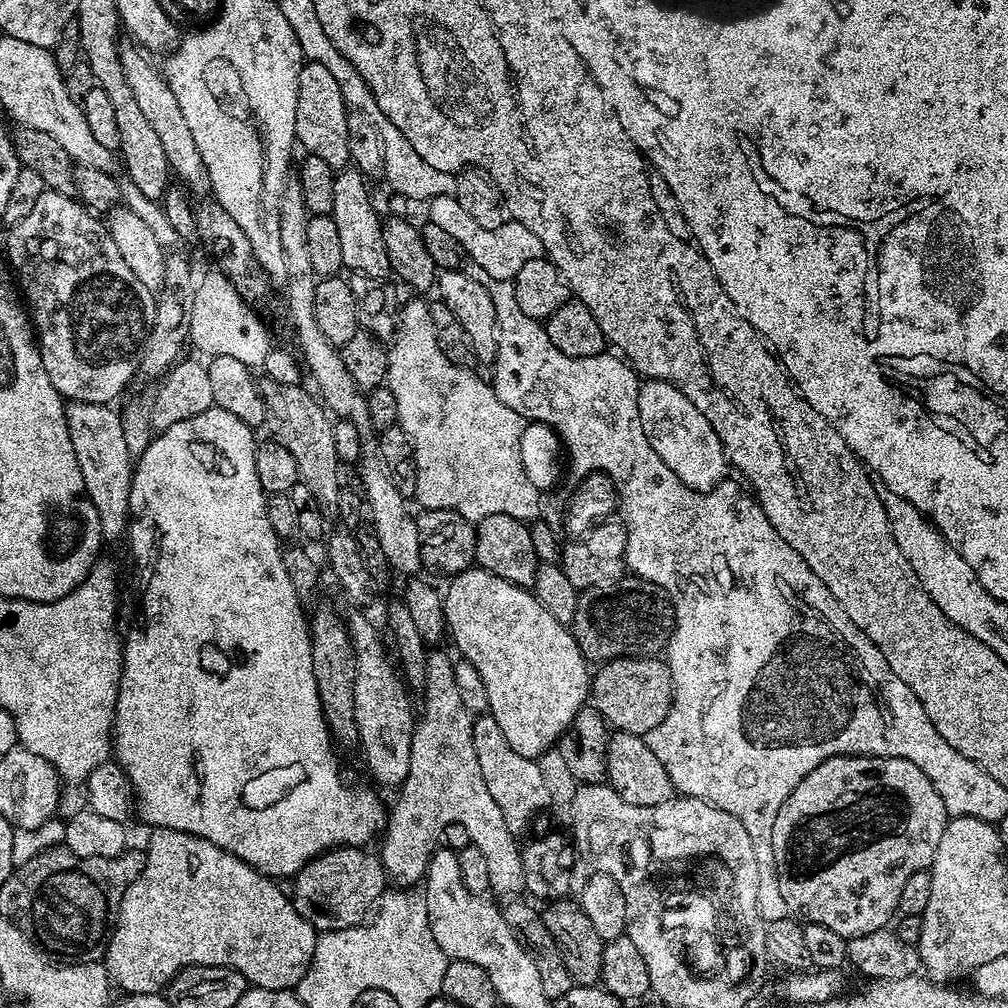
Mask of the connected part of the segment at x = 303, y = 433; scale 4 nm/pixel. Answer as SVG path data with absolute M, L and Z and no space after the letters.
M264 378L258 387L264 403L266 428L272 431L271 439L280 443L294 458L299 474L299 483L310 486L310 494L325 510L338 506L338 494L342 487L342 465L334 442L333 421L321 401L313 397L300 384L283 384Z

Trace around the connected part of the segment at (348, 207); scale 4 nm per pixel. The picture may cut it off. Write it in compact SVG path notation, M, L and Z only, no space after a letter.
M355 166L336 172L334 178L334 206L332 221L338 226L338 243L342 245L342 262L349 273L357 272L375 280L387 281L392 276L386 242L382 242L382 216L372 205L373 193L368 192L369 181Z

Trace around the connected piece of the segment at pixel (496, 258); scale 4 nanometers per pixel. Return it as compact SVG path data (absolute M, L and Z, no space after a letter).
M455 195L434 197L427 201L426 208L427 223L447 230L464 247L467 259L471 263L482 266L486 273L499 280L515 280L518 270L522 270L526 262L534 262L545 255L542 242L538 242L538 234L534 234L534 230L526 230L526 226L513 219L497 228L478 226L478 222L474 222L474 218L470 218L470 214L462 210Z

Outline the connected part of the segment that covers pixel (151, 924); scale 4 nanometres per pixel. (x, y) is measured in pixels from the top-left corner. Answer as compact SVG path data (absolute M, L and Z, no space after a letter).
M152 828L149 831L148 848L144 858L142 874L126 890L120 903L120 909L114 923L110 928L110 935L106 941L102 963L108 969L108 978L113 985L121 988L124 994L150 994L151 992L163 993L170 981L177 976L183 968L198 966L218 966L219 968L233 968L238 970L248 979L249 985L265 988L266 990L282 990L283 988L295 989L296 983L304 977L310 962L314 958L314 946L318 930L302 914L298 914L292 905L289 893L279 888L277 881L270 876L262 875L256 868L252 868L242 858L214 846L214 842L206 842L201 836L186 834L169 828Z

